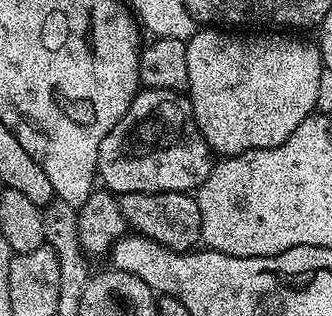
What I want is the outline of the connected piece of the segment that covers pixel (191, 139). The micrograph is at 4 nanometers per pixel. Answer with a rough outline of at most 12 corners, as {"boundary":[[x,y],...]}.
{"boundary":[[141,89],[96,154],[112,194],[195,191],[214,151],[178,90]]}

